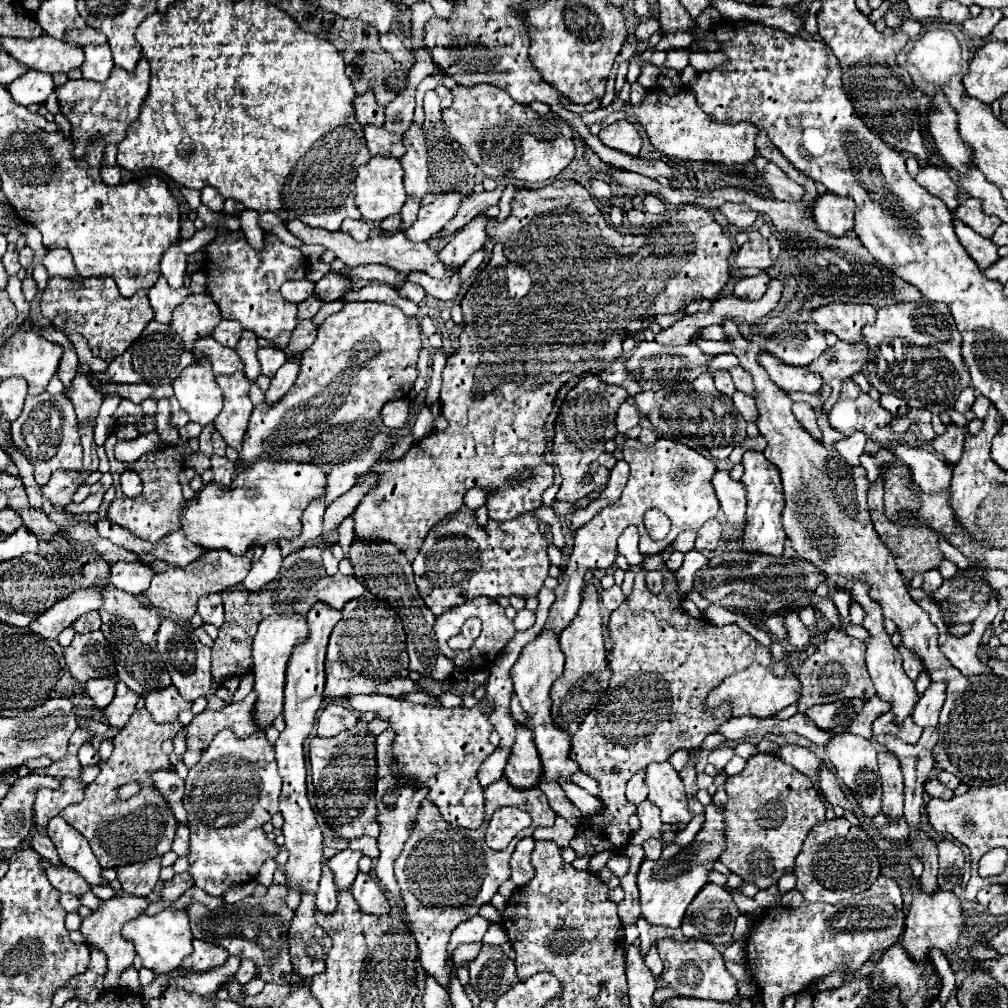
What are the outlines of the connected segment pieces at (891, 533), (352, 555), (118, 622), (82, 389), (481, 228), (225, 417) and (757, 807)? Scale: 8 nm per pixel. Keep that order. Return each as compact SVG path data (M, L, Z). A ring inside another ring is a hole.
M878 479L874 485L870 485L868 489L868 507L870 507L870 515L872 515L872 523L876 527L876 533L880 535L884 545L894 553L898 571L910 581L916 573L926 573L930 569L936 569L940 565L940 561L944 559L942 551L938 549L938 535L928 529L928 527L900 527L894 525L892 521L888 521L884 517L884 487L882 487L882 479Z
M354 537L350 553L348 553L348 561L354 567L354 577L372 595L378 595L384 601L388 601L396 609L396 613L400 615L400 619L404 623L406 637L408 637L410 671L416 671L416 673L420 673L420 677L428 677L438 683L444 683L446 679L450 679L450 675L454 671L454 663L452 663L452 659L444 657L438 649L436 633L432 629L436 617L432 617L432 611L424 605L424 601L416 589L412 565L406 559L406 555L400 549L396 549L392 543L378 543L378 541Z
M104 585L102 591L104 605L98 609L102 617L100 631L104 633L116 663L116 677L124 681L136 693L148 693L152 689L164 689L172 683L168 671L164 669L160 653L156 653L156 629L158 629L158 613L146 605L142 605L134 595L116 589L114 585Z
M76 375L72 379L72 385L68 387L66 395L76 409L78 421L94 419L98 415L98 409L100 409L102 401L104 401L104 395L96 393L84 375Z
M478 213L468 225L456 231L452 241L440 251L440 259L444 261L444 265L462 267L468 261L468 257L486 243L486 225L486 213Z
M236 371L232 375L216 375L216 383L224 393L224 407L214 419L216 431L230 447L240 451L242 437L252 413L252 401L248 397L252 383L244 377L244 371Z
M758 753L746 761L746 767L726 781L726 795L728 803L724 813L732 813L726 817L726 849L720 861L744 881L754 883L760 889L768 889L778 883L778 879L786 873L794 871L794 859L798 857L802 843L810 829L822 821L826 821L826 807L818 797L812 781L804 777L798 769L784 763L780 757L770 753Z

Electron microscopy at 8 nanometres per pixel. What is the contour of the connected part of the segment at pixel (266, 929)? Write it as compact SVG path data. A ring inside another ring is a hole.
M270 885L268 895L264 897L246 897L244 901L236 905L222 905L218 909L208 909L202 903L192 901L186 907L190 929L196 939L200 941L212 941L228 953L238 957L250 957L258 963L258 975L266 983L276 985L288 985L288 977L292 977L292 963L288 957L288 925L294 917L294 911L290 911L284 903L288 889L280 885Z

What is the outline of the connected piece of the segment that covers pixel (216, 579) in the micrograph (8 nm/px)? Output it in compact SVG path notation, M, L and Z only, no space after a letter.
M224 549L208 551L200 559L192 561L186 567L166 567L166 571L156 573L156 577L152 579L152 585L146 593L146 599L158 611L164 611L166 617L190 619L196 613L200 597L206 597L210 593L220 593L228 587L234 587L234 585L242 583L250 565L252 565L252 549L246 555L240 555L240 557L236 557L236 555L232 555Z

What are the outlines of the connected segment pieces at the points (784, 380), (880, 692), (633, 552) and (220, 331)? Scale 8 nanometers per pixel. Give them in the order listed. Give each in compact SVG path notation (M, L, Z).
M760 351L758 363L768 371L770 379L782 389L782 391L806 391L816 393L822 387L822 379L808 371L808 367L792 367L784 361L772 357L768 351Z
M856 581L856 583L846 583L844 585L844 591L850 593L852 601L856 601L858 605L862 605L862 609L866 611L866 617L862 621L862 627L870 633L868 641L866 641L866 667L868 667L868 673L874 681L874 687L876 687L876 695L882 699L882 701L888 701L892 705L892 713L896 715L896 721L902 723L904 717L908 717L918 701L918 695L916 695L916 689L914 689L914 681L906 677L904 669L902 669L902 657L898 653L898 649L892 645L890 641L890 635L886 633L884 629L884 617L882 617L882 609L870 599L868 595L868 583L862 583L862 581Z
M626 527L617 541L618 552L628 559L632 567L640 565L644 559L644 555L638 551L638 541L640 535L636 527Z
M222 321L216 327L216 333L212 337L226 347L236 347L240 341L240 335L242 335L242 325L238 321Z

